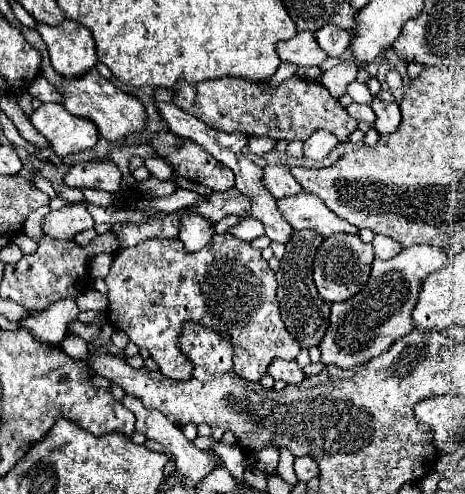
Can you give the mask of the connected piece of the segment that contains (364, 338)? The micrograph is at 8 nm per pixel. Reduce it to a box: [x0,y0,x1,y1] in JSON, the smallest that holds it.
[319,245,449,369]

